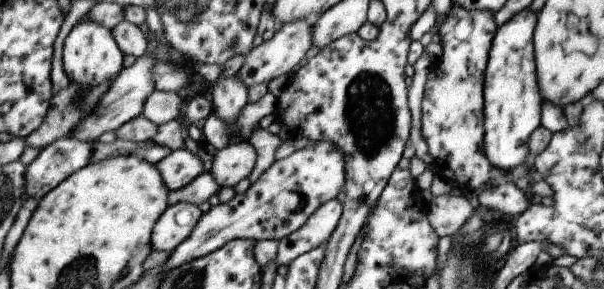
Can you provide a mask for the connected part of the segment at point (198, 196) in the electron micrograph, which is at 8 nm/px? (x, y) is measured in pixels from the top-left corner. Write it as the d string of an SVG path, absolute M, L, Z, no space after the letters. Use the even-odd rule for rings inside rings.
M207 171L200 173L194 180L186 186L175 191L168 191L166 200L167 206L176 203L190 203L198 205L210 198L210 195L217 194L220 187L213 181L211 174Z

